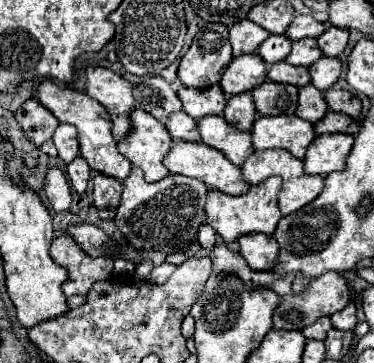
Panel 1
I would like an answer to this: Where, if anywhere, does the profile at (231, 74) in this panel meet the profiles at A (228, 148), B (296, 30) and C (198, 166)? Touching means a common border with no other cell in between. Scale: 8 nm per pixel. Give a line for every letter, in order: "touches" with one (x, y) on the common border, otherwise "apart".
A: apart
B: apart
C: apart

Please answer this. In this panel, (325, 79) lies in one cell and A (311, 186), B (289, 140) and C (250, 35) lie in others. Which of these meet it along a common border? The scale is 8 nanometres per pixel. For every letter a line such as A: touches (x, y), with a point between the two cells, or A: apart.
A: apart
B: apart
C: apart

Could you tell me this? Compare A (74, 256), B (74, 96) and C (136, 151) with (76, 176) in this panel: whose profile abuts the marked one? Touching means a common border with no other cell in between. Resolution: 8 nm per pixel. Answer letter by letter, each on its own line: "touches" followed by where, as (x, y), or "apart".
A: apart
B: touches (86, 161)
C: apart

